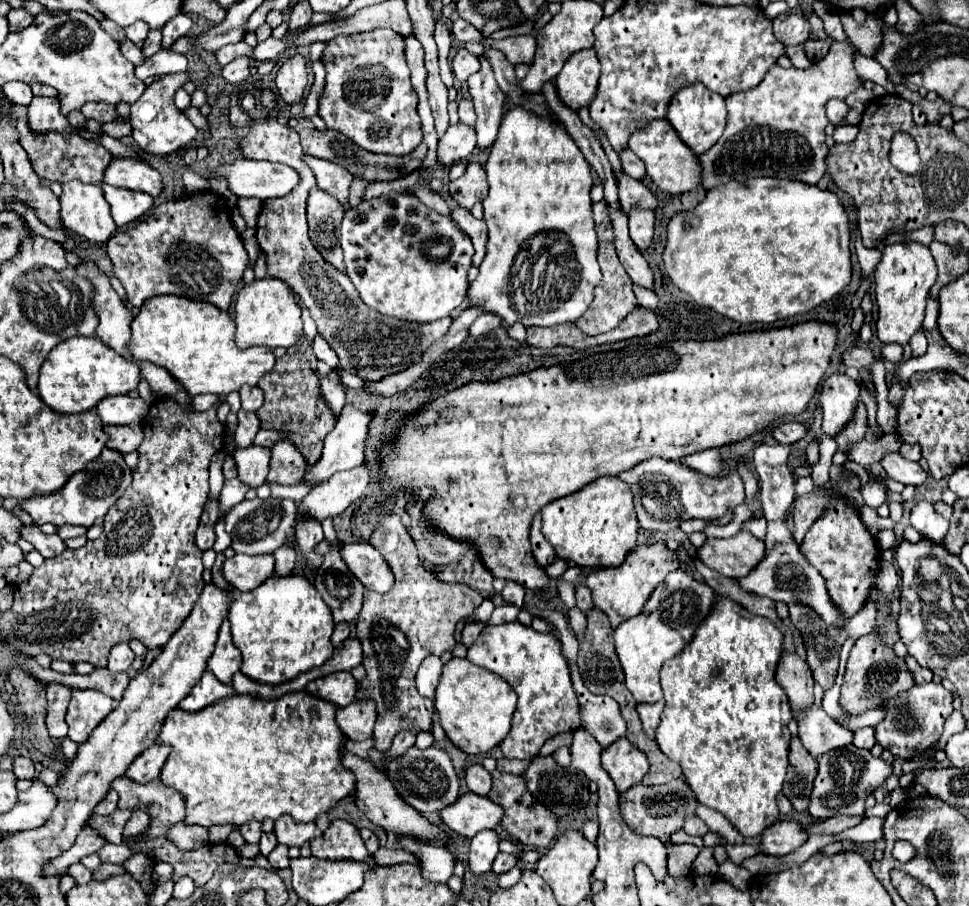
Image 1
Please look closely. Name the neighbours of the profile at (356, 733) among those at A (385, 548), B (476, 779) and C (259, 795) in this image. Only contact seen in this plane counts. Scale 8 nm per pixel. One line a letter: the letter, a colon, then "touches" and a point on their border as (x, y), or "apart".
A: touches (375, 711)
B: apart
C: touches (338, 725)

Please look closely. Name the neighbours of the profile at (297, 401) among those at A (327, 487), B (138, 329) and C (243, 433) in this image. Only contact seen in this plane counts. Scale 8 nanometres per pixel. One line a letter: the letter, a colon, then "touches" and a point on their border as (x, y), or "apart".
A: apart
B: touches (267, 373)
C: touches (258, 419)

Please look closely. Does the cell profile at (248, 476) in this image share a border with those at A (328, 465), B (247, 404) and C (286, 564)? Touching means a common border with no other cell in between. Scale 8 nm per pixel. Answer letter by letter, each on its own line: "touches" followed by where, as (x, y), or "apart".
A: apart
B: apart
C: apart

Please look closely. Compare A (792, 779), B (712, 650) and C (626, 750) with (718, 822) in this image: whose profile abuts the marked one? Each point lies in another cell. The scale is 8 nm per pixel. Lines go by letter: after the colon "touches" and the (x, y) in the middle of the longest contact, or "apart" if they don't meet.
A: apart
B: touches (724, 817)
C: apart

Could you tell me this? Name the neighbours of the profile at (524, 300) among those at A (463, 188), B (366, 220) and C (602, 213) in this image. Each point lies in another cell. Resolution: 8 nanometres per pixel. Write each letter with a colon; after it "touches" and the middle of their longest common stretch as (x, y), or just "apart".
A: touches (487, 182)
B: touches (466, 295)
C: touches (597, 262)

